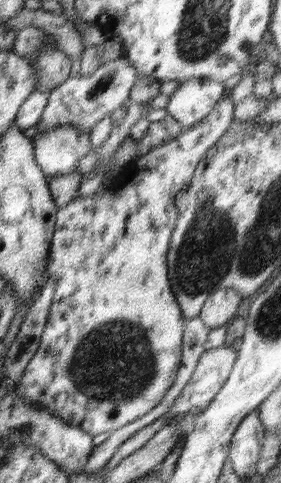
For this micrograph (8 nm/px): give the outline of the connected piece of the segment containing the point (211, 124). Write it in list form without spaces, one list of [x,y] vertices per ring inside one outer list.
[[[222,97],[214,105],[214,109],[209,115],[206,115],[202,121],[196,125],[191,125],[187,129],[181,129],[176,136],[176,163],[166,161],[166,171],[160,177],[156,175],[156,169],[154,171],[146,171],[146,181],[138,183],[136,187],[126,187],[124,189],[124,199],[122,199],[121,194],[122,188],[111,186],[93,196],[80,197],[78,195],[69,204],[59,208],[47,261],[47,272],[52,278],[56,278],[56,289],[54,289],[52,305],[50,306],[40,345],[32,359],[28,362],[22,377],[16,385],[16,397],[26,401],[28,405],[34,405],[36,410],[47,410],[61,423],[89,433],[92,437],[104,432],[111,433],[124,425],[128,425],[128,423],[149,413],[162,401],[168,388],[174,384],[178,368],[180,368],[184,322],[186,320],[182,317],[182,311],[174,293],[172,293],[172,286],[168,277],[167,251],[169,249],[170,237],[180,216],[178,208],[175,206],[175,197],[180,191],[188,189],[188,185],[191,185],[192,175],[196,171],[197,162],[205,157],[206,152],[230,127],[234,119],[234,108],[235,104],[232,103],[232,99]]]

